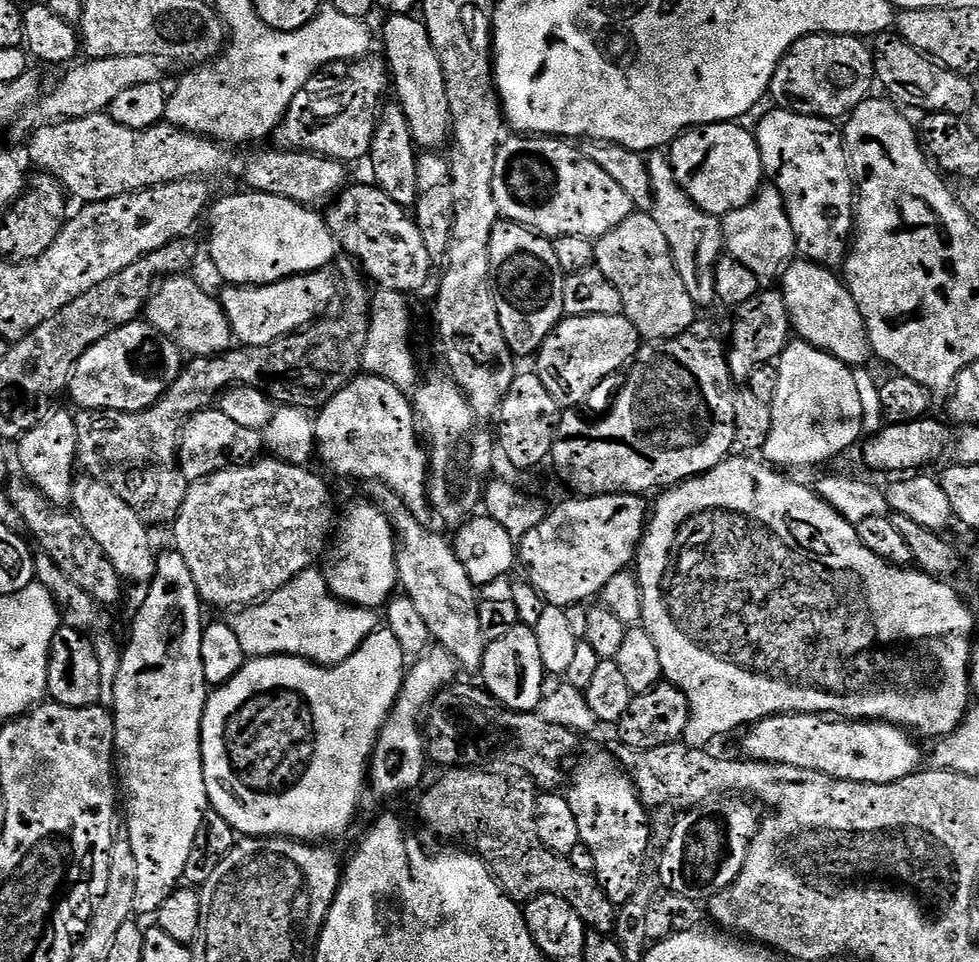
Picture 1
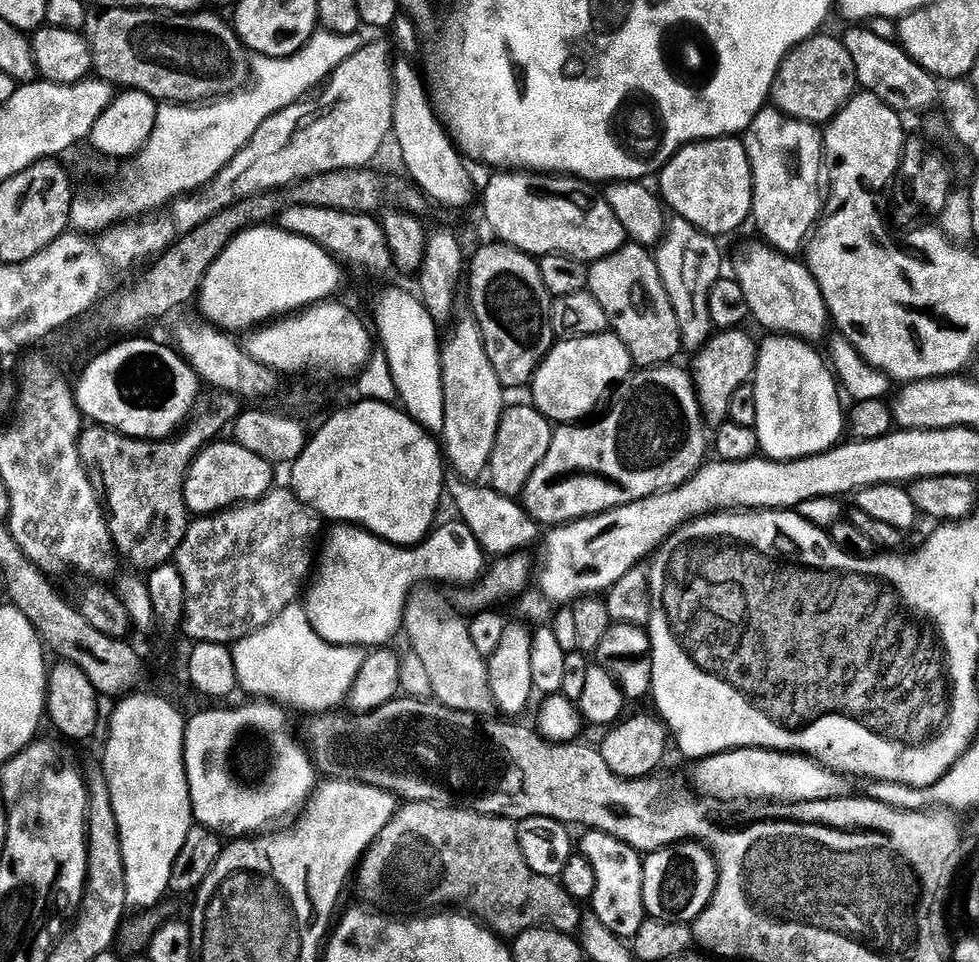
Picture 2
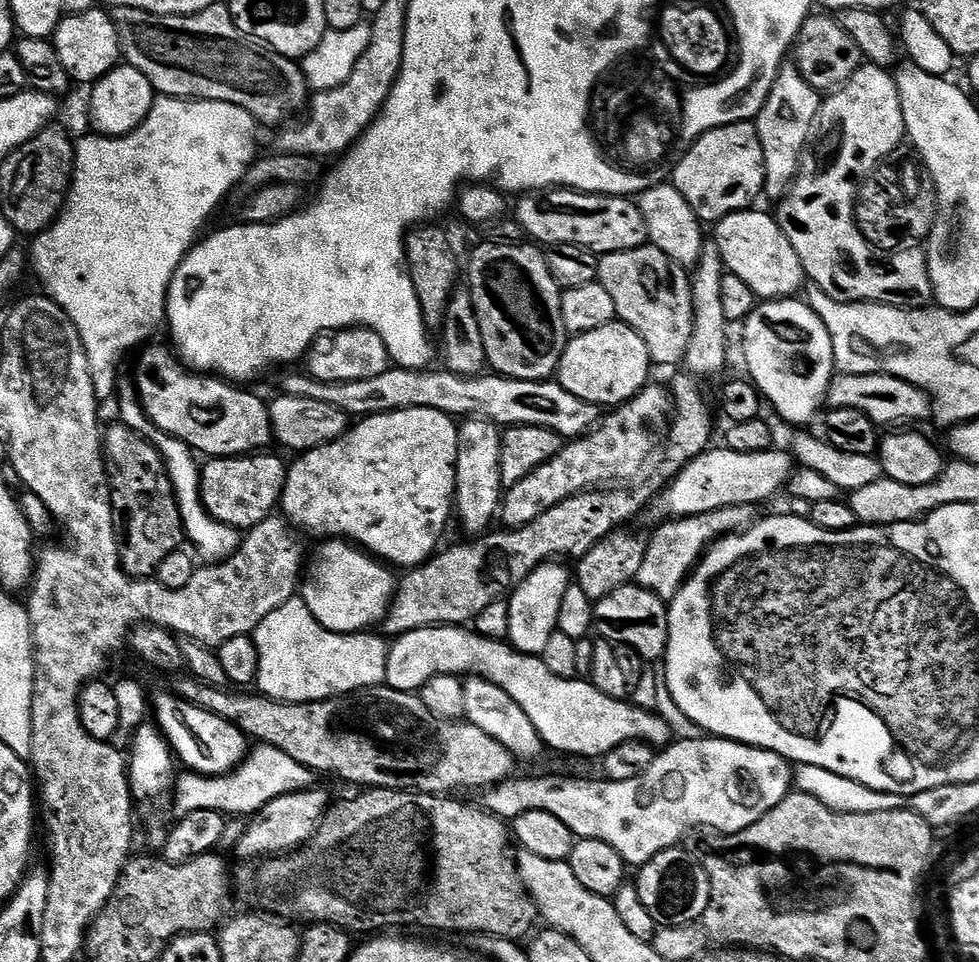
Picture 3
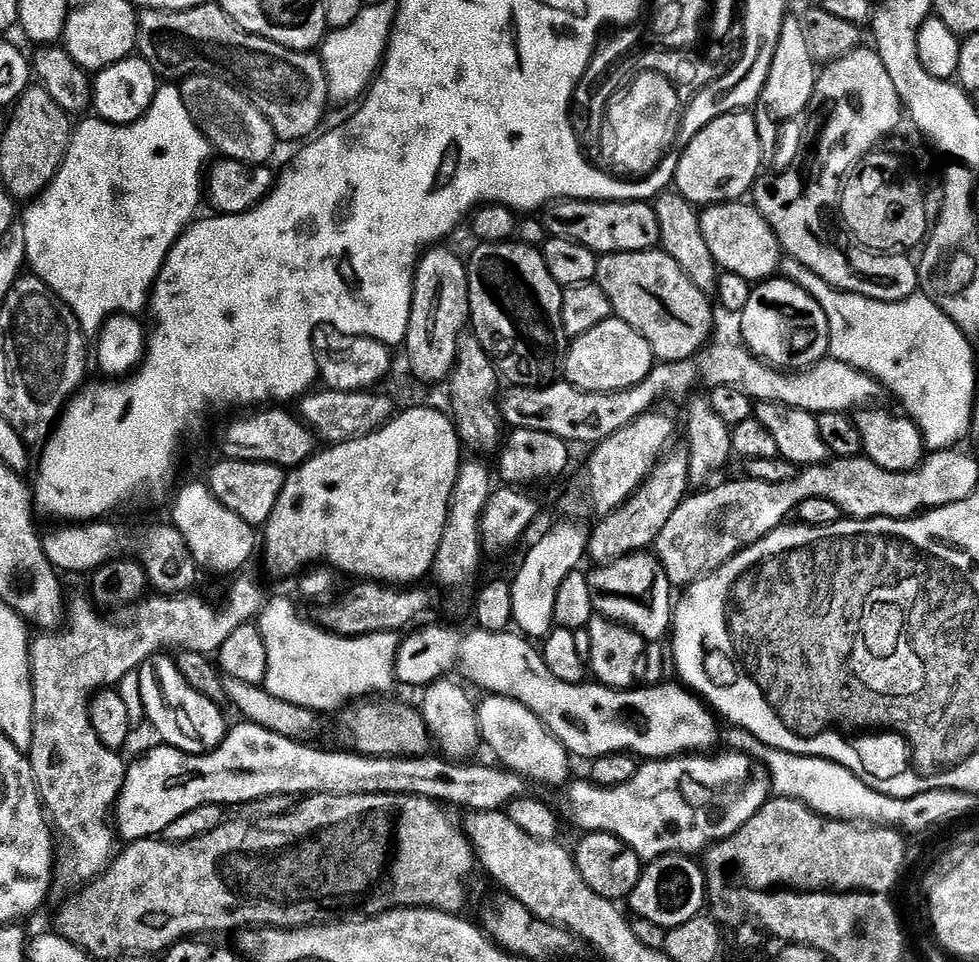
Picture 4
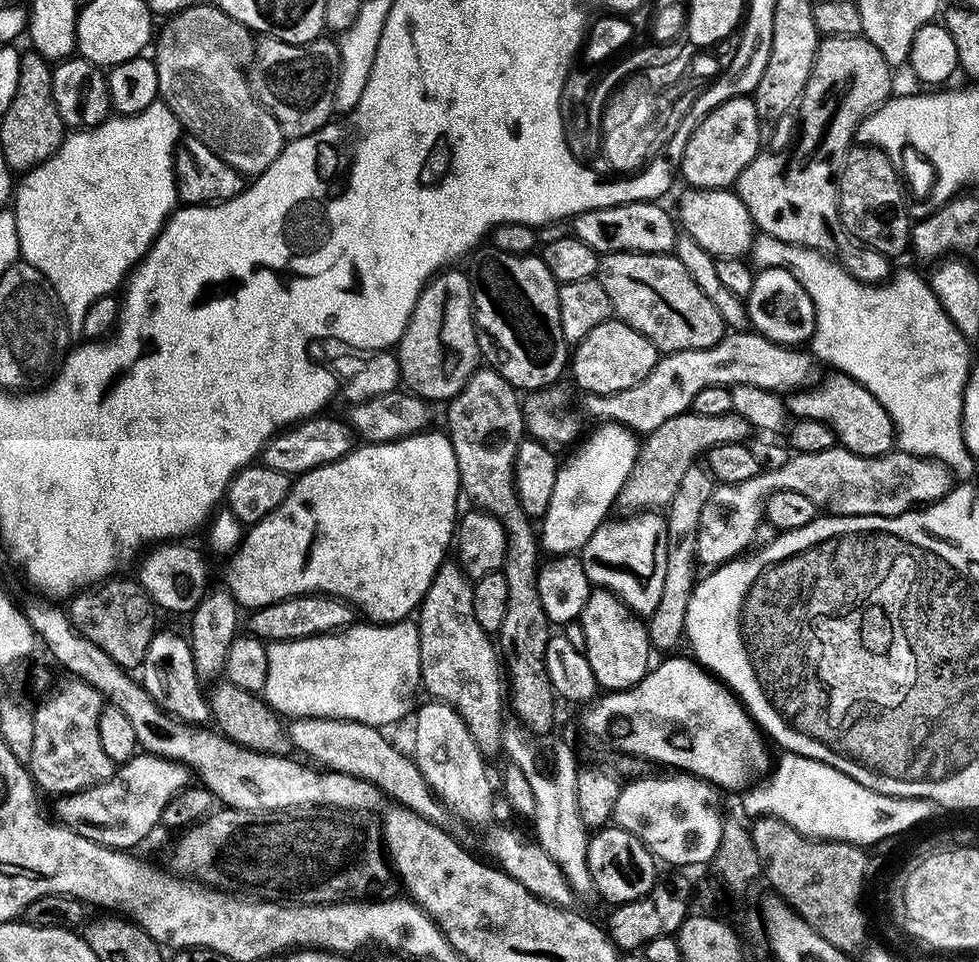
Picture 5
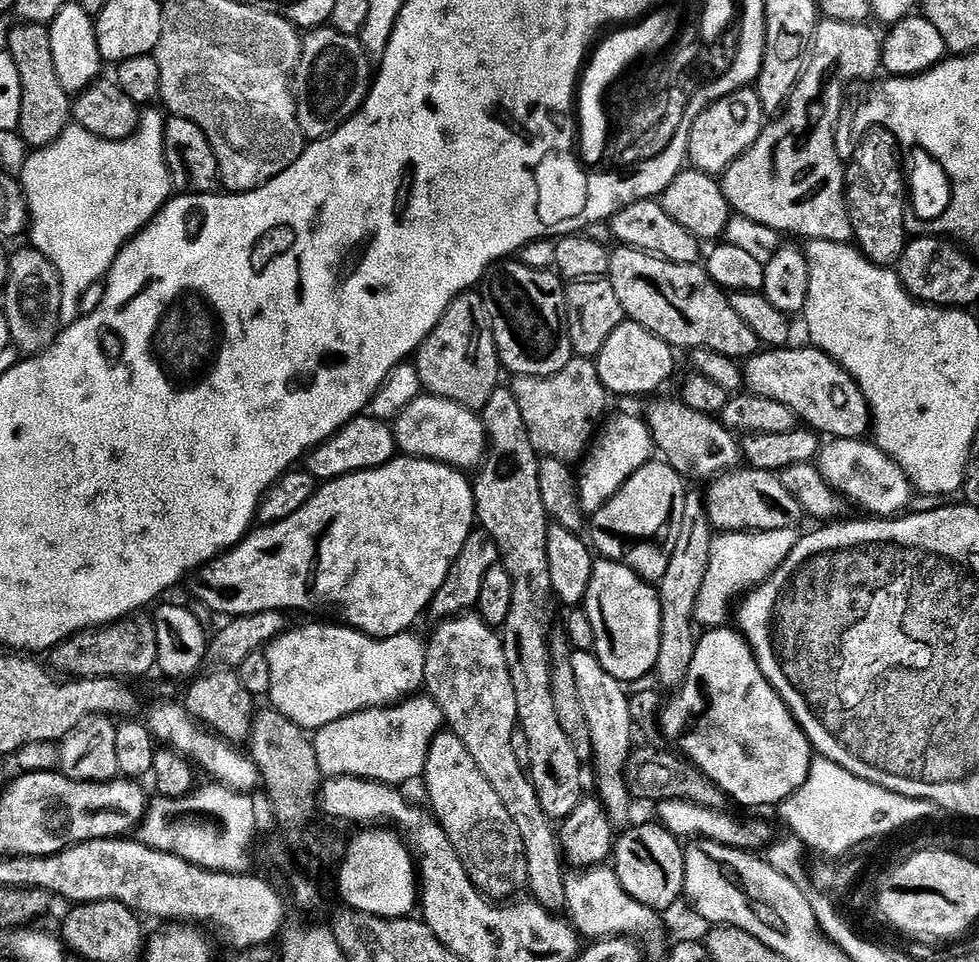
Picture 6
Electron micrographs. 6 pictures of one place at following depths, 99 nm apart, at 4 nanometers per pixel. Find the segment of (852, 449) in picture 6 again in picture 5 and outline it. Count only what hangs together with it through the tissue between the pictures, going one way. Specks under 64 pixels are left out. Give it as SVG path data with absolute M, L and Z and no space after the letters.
M842 446L816 454L798 454L780 469L763 471L758 477L736 485L719 485L708 502L698 534L698 559L709 568L723 567L731 560L740 558L757 541L758 532L767 517L767 504L779 492L800 493L810 498L820 510L832 516L903 516L918 505L936 503L949 495L955 487L956 478L952 469L940 460L925 460L896 450L878 459L870 459L847 451Z

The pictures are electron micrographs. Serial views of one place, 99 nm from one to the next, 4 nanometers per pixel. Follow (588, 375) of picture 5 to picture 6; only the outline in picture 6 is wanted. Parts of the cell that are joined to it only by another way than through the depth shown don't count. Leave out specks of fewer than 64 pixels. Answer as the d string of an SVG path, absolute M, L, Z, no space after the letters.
M625 319L623 324L606 338L600 355L594 363L600 380L609 393L620 396L644 396L647 392L656 392L672 376L676 368L676 356L671 344L660 336L646 330L642 324Z

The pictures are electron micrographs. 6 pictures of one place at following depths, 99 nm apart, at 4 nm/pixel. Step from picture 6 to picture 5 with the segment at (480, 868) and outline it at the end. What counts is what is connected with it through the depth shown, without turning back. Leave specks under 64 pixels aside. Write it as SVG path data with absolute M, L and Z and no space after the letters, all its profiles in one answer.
M428 702L415 713L416 752L414 759L422 770L433 792L452 809L457 817L472 824L493 823L496 796L492 793L492 780L488 777L486 757L474 740L466 722L448 704Z

